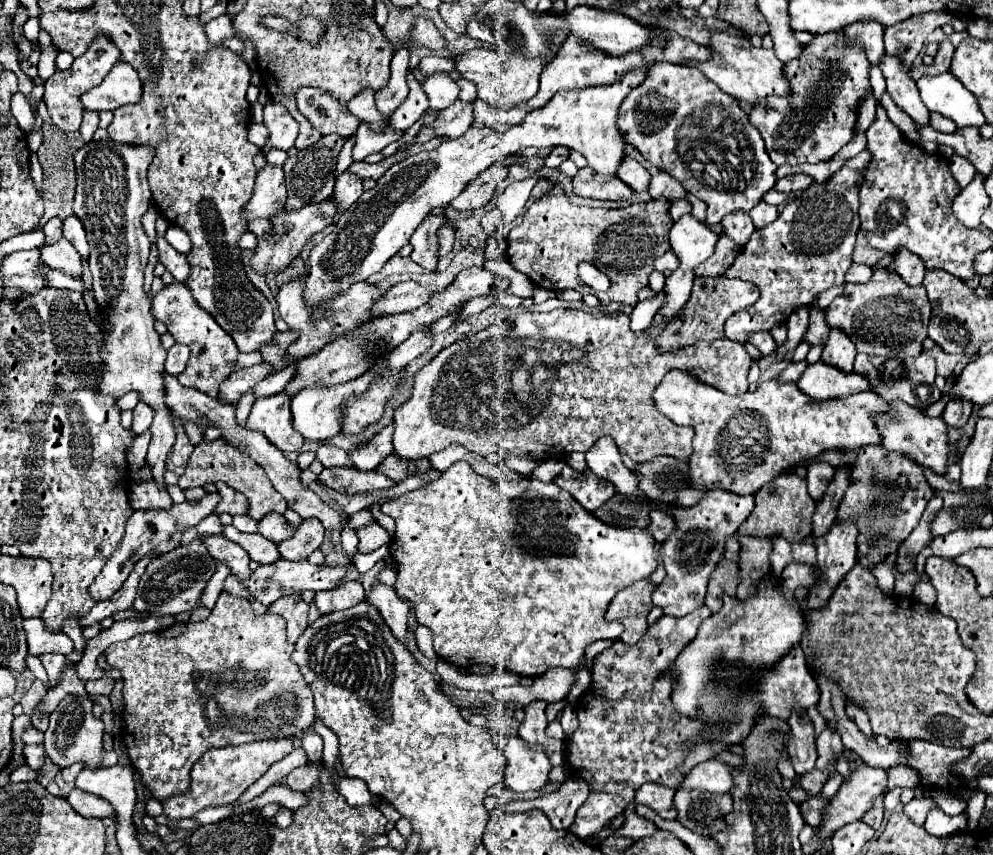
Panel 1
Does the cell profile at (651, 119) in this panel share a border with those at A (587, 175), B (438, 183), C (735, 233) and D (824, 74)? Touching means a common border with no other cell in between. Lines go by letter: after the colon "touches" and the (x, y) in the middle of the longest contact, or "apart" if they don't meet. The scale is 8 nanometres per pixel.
A: apart
B: touches (619, 107)
C: touches (732, 212)
D: touches (763, 141)

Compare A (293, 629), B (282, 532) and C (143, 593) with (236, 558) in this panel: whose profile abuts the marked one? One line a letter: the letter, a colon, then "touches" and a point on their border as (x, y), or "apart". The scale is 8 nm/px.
A: apart
B: apart
C: touches (208, 550)

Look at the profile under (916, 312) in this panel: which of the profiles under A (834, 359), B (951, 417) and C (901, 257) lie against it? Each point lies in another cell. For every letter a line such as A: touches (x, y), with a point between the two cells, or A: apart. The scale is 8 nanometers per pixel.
A: touches (850, 339)
B: apart
C: touches (902, 279)

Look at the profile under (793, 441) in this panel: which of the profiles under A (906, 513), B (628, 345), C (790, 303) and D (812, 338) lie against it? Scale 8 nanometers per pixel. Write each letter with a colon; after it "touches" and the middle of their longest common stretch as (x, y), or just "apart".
A: touches (870, 444)
B: touches (686, 425)
C: apart
D: apart

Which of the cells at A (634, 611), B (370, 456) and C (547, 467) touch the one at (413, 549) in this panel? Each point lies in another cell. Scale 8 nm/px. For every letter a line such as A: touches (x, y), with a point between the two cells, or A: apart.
A: touches (614, 620)
B: apart
C: touches (540, 480)

